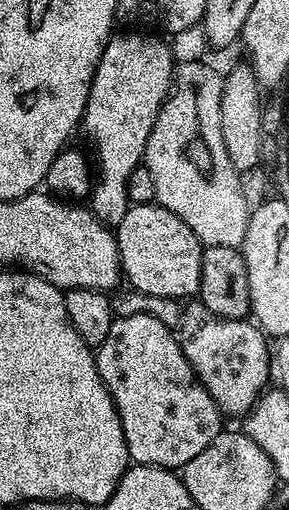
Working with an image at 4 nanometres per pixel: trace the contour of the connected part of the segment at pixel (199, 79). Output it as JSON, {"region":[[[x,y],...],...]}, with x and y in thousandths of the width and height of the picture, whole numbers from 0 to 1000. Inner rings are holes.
{"region":[[[702,120],[609,125],[592,178],[488,296],[495,324],[522,345],[533,392],[599,414],[682,461],[692,480],[827,488],[862,445],[869,410],[827,357],[830,333],[792,320],[792,296],[779,296],[779,273],[765,273],[772,153],[768,141]]]}

